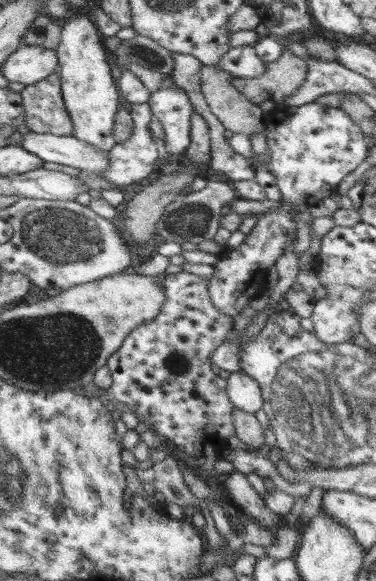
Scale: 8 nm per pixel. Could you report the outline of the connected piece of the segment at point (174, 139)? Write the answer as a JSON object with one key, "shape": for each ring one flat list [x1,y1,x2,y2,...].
{"shape":[[178,85,159,88,151,92,148,105,164,128,168,155,185,154,191,143,190,116,194,114,194,107,184,89]]}

